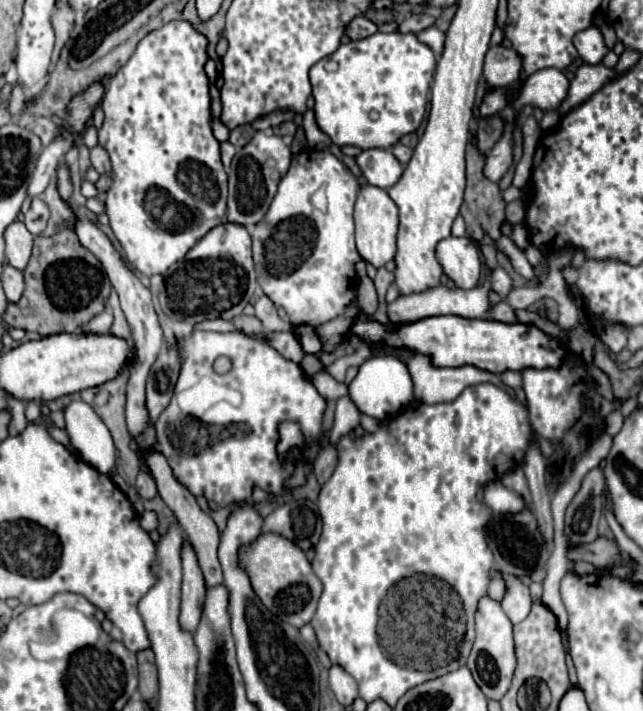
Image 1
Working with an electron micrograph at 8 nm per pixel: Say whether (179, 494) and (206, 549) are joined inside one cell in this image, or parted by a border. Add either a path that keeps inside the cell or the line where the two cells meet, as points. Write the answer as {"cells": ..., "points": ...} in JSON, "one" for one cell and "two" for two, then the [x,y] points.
{"cells":"one","points":[[189,523]]}

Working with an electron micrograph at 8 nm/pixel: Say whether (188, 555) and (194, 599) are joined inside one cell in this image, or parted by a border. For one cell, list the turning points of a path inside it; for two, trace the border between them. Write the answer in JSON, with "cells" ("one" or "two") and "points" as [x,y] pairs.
{"cells":"one","points":[[196,577]]}

